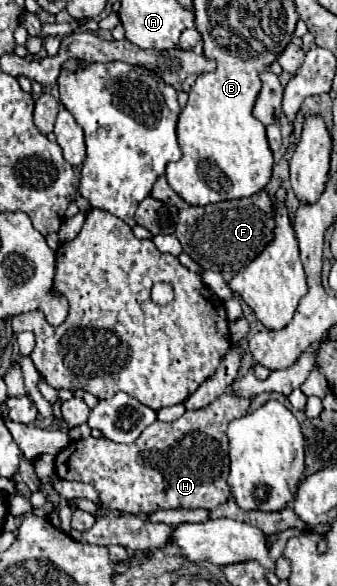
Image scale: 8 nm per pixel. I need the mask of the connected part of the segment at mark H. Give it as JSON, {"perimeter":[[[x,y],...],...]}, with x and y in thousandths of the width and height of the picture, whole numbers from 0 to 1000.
{"perimeter":[[[682,666],[647,676],[629,689],[593,700],[558,700],[516,720],[463,717],[445,724],[404,754],[392,758],[344,758],[315,747],[255,747],[208,754],[166,778],[166,809],[184,819],[226,819],[273,826],[303,850],[297,867],[309,870],[356,870],[404,881],[445,881],[487,867],[611,867],[629,870],[665,860],[682,850],[682,833],[671,826],[677,816],[677,744],[671,730],[688,717],[736,706],[748,679],[718,679],[688,672]]]}

